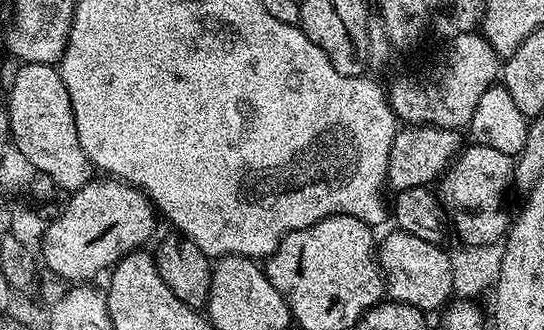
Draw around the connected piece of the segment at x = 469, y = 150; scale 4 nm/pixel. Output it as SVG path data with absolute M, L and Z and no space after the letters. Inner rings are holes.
M473 143L457 155L441 177L438 198L463 245L488 246L499 243L507 235L510 215L504 206L504 196L512 184L513 166L513 157Z

